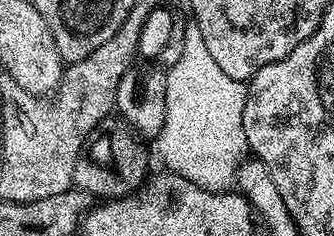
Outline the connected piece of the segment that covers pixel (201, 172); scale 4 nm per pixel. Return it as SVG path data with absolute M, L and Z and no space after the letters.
M193 20L187 21L185 28L184 52L180 52L180 60L166 70L166 122L156 139L158 154L169 173L178 174L205 190L226 192L235 185L238 167L248 154L244 136L244 104L248 86L245 82L232 80L232 76L226 75L216 65L204 44L204 36L200 36L200 28Z

